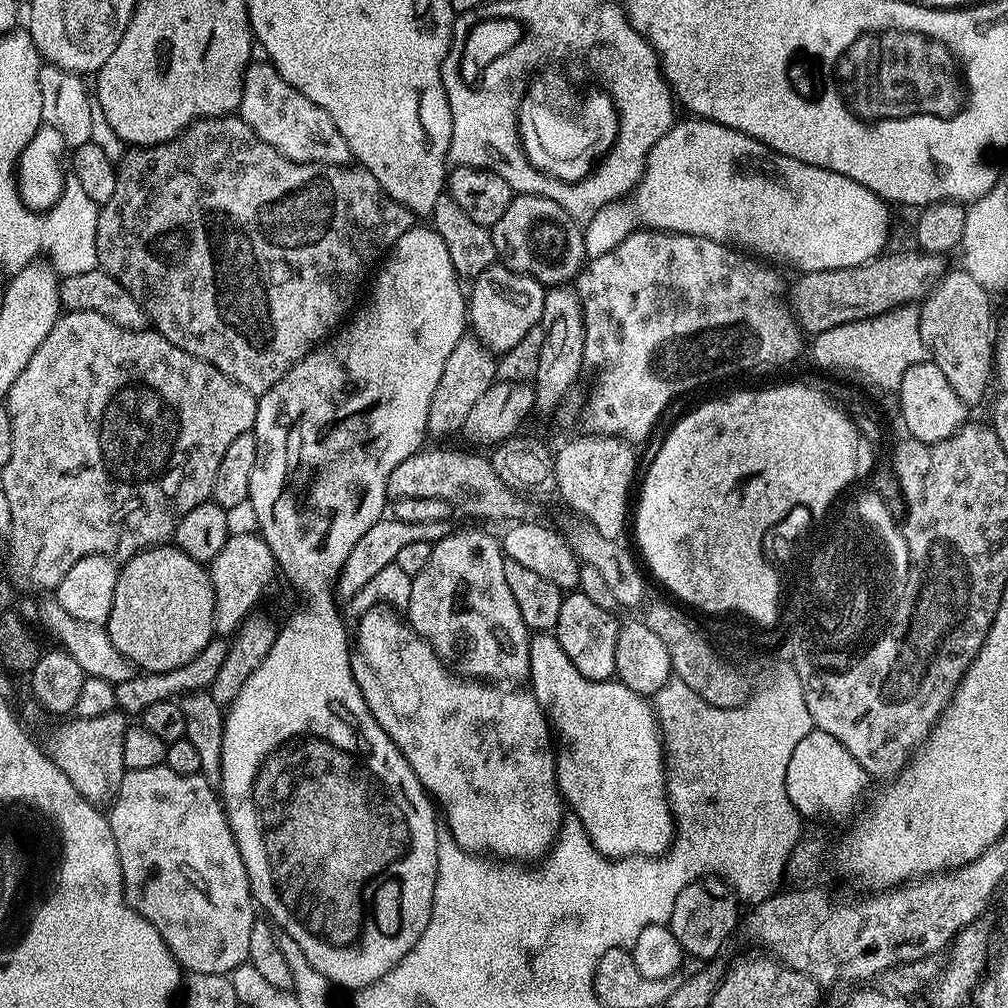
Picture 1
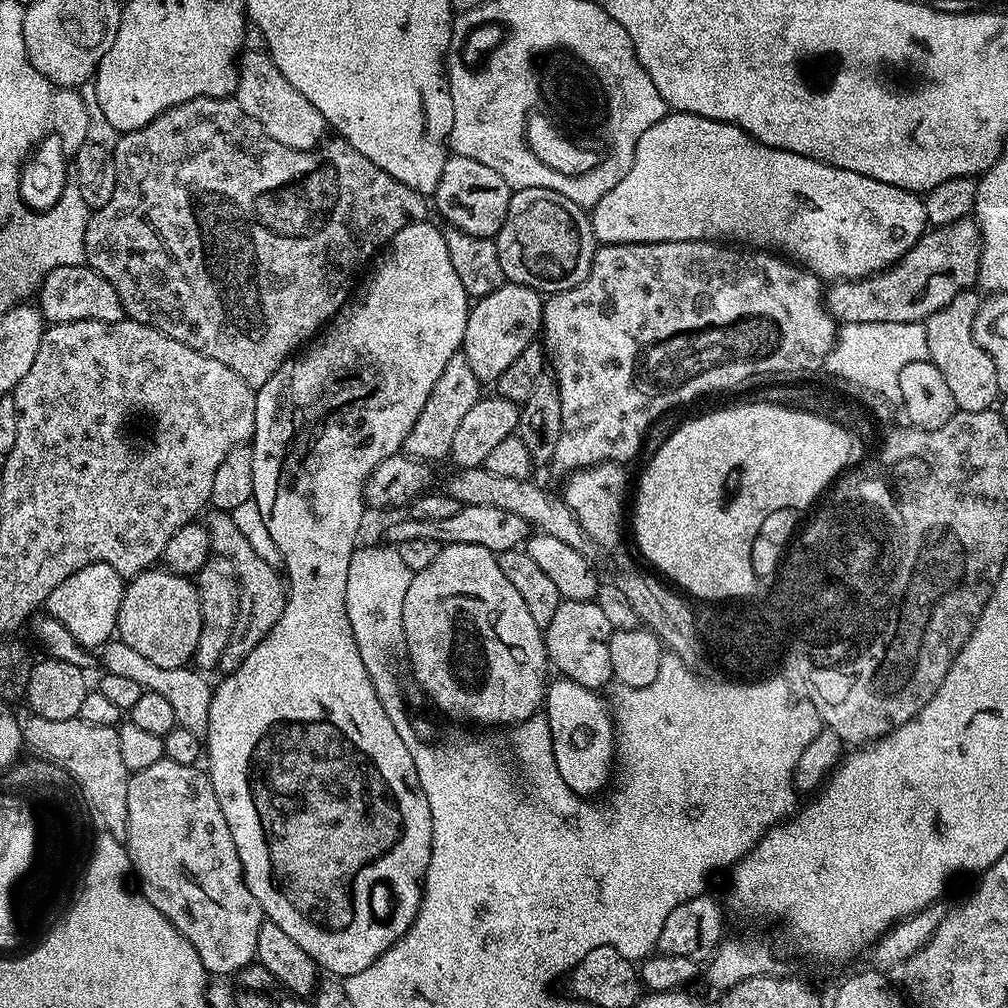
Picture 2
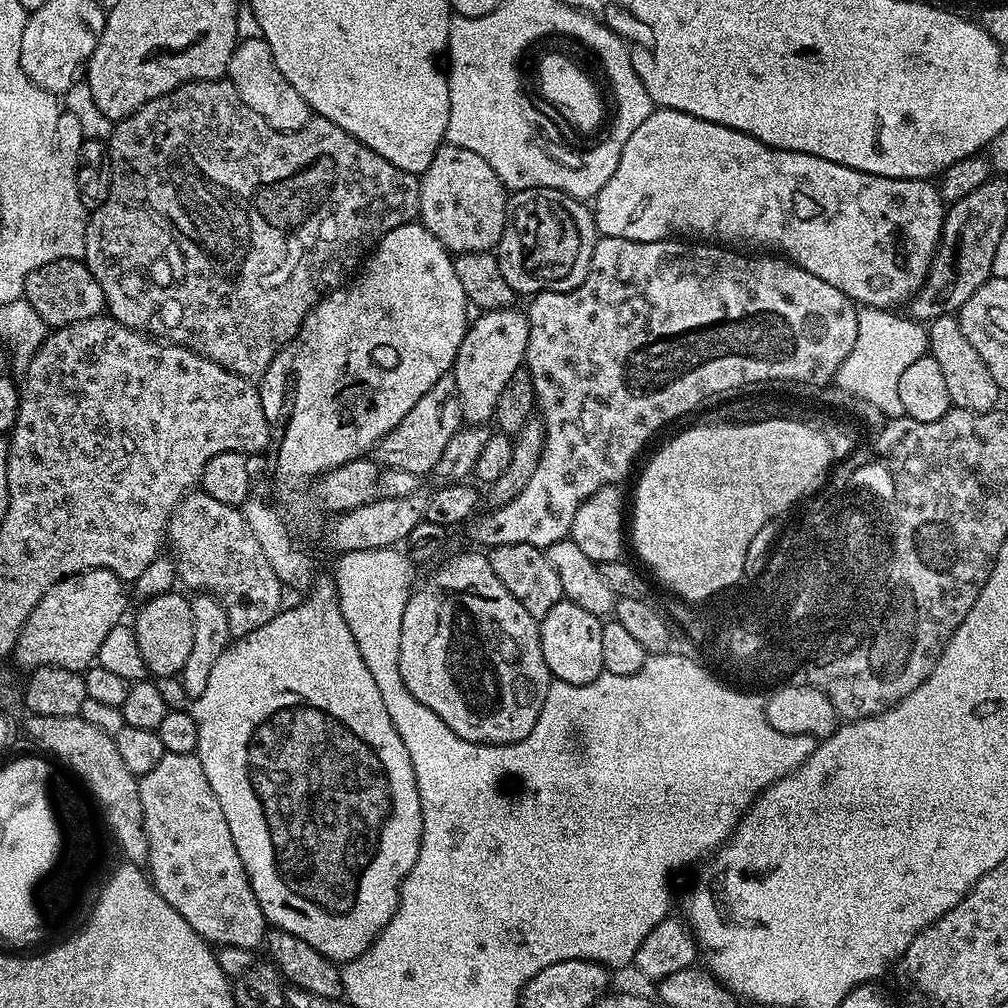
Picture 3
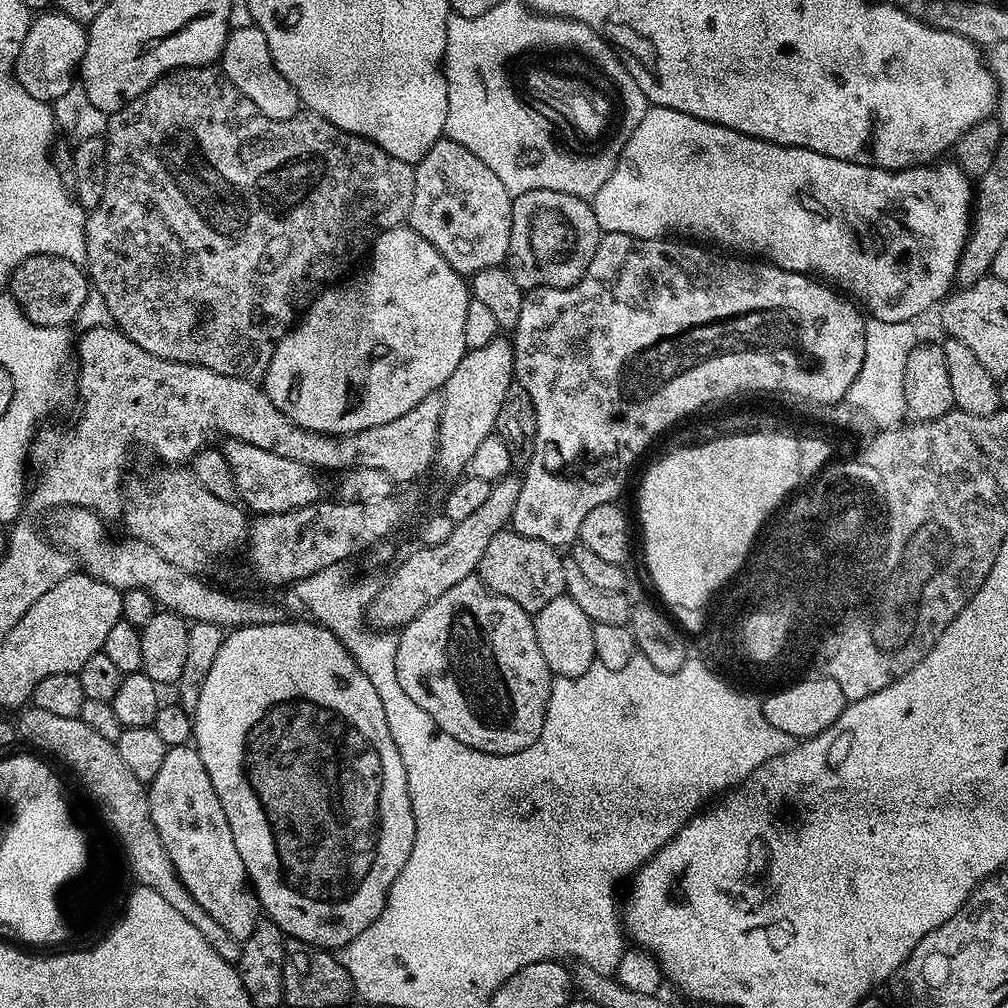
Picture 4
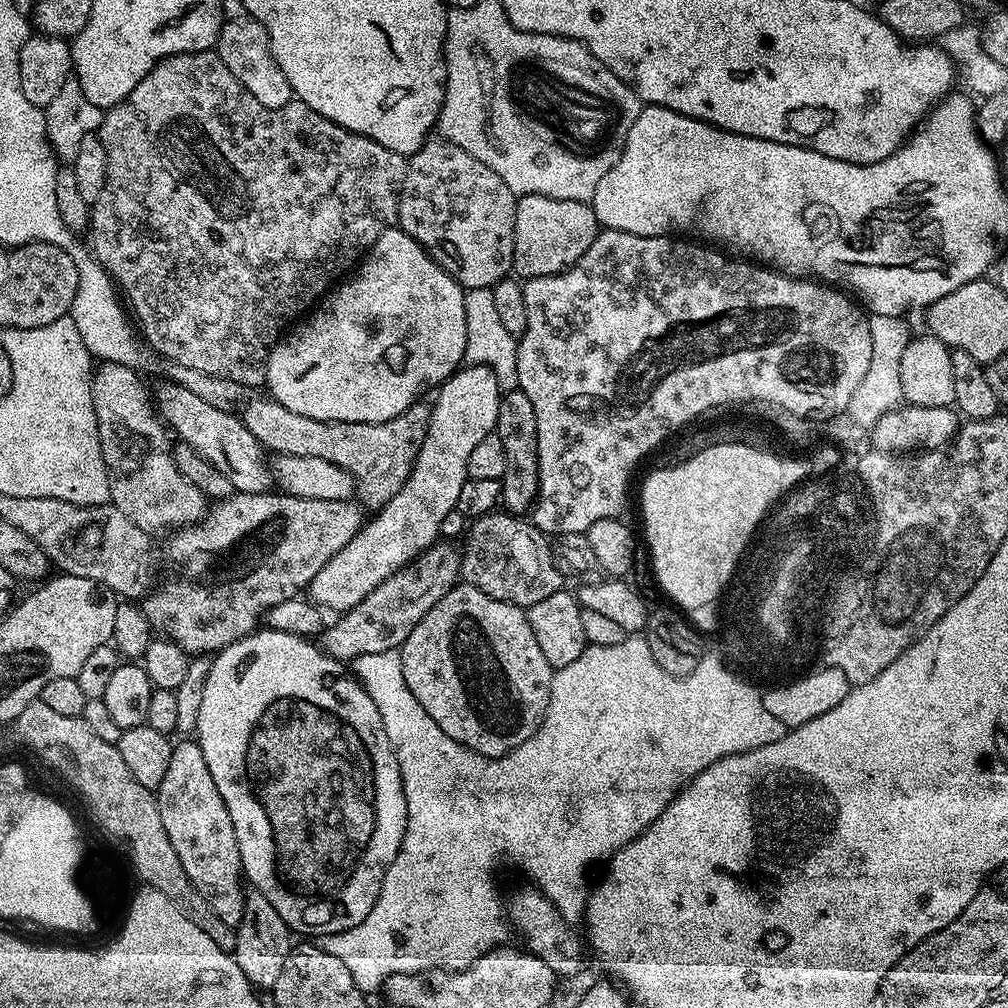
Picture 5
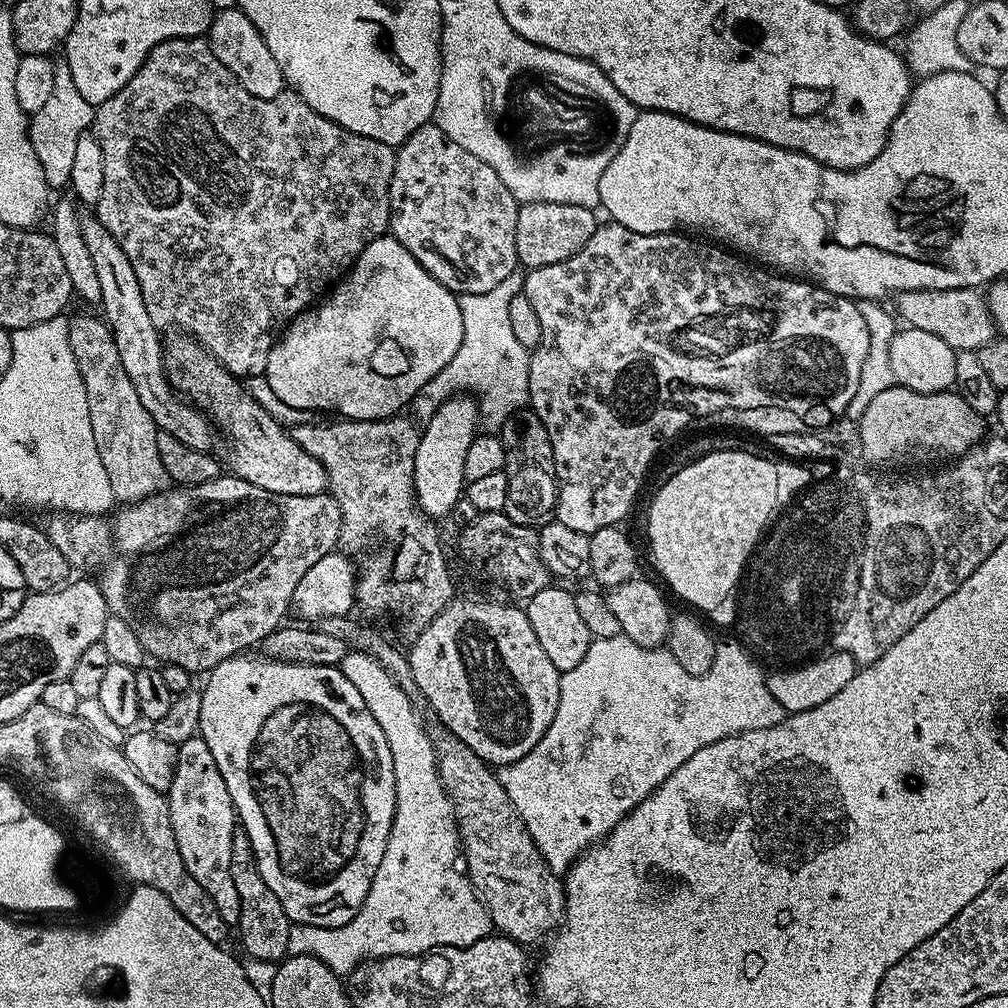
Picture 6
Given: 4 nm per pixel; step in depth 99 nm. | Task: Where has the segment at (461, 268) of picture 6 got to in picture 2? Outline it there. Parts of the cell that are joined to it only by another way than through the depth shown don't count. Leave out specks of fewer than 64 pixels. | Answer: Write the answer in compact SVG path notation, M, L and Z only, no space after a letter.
M452 154L446 166L442 166L442 176L438 178L434 208L440 211L445 225L466 234L474 234L478 238L495 238L504 225L513 191L495 170L490 170L490 166L482 166L482 162L474 162L474 158Z

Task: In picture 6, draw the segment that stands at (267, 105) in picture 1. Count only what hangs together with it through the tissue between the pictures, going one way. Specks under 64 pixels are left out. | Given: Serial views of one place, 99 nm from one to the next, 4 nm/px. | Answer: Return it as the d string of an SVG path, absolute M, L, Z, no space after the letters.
M240 8L217 11L213 15L206 39L214 50L214 58L218 58L218 62L222 62L222 66L226 66L226 70L230 70L230 74L234 74L234 78L238 78L238 82L246 86L250 94L254 94L254 98L274 98L274 94L285 91L282 66L278 66L274 54L270 54L266 38L258 34L258 26L254 26L254 22L250 22L250 18L246 18Z

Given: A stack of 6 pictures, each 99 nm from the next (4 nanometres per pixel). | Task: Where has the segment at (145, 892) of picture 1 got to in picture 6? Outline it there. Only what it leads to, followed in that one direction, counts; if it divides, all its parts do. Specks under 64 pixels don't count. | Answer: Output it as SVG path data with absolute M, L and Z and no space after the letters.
M195 734L178 745L178 762L174 766L174 782L170 782L170 790L166 793L170 826L174 830L174 842L178 842L178 854L182 854L182 862L186 862L186 870L214 898L214 906L218 906L218 914L230 926L239 925L240 907L238 906L238 889L234 887L234 878L230 878L230 846L234 842L234 830L238 827L236 807L232 805L230 790L226 790L226 782L222 778L222 770L218 770L218 762L214 762L214 754L210 754L210 746Z

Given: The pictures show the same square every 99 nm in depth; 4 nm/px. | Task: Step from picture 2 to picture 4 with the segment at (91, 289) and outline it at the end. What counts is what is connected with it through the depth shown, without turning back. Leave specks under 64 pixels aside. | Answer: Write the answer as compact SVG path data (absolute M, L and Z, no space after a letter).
M38 254L26 258L12 271L10 294L24 309L26 318L38 326L62 328L71 325L71 320L84 308L90 296L90 277L83 267L66 258L50 254Z

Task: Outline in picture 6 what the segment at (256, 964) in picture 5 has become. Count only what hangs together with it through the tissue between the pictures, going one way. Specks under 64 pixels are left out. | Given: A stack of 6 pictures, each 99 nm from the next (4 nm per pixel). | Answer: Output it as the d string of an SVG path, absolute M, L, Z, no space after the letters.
M237 827L234 830L234 842L230 846L230 878L234 878L234 887L238 889L238 906L240 907L240 922L238 931L240 931L240 944L256 960L273 960L279 962L289 955L288 939L293 923L289 920L286 910L282 910L282 902L278 902L274 890L266 886L266 882L258 874L256 859L250 846L250 838L246 830Z

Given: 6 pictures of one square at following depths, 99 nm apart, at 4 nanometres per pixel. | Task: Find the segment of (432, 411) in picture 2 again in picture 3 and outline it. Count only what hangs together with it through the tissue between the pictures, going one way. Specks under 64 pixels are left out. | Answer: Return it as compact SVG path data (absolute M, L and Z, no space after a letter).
M449 374L438 378L438 382L434 382L434 386L430 386L430 390L422 394L422 398L418 398L414 410L410 410L410 414L406 414L402 422L398 422L394 430L390 430L390 434L376 443L374 459L384 468L410 470L410 474L427 477L427 472L429 475L435 469L438 458L442 458L442 450L446 450L450 438L454 438L460 427L460 391L455 378Z

